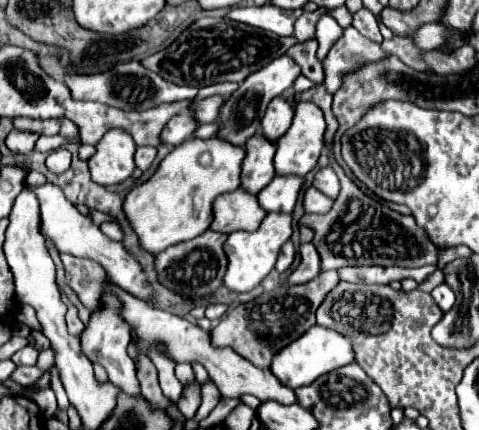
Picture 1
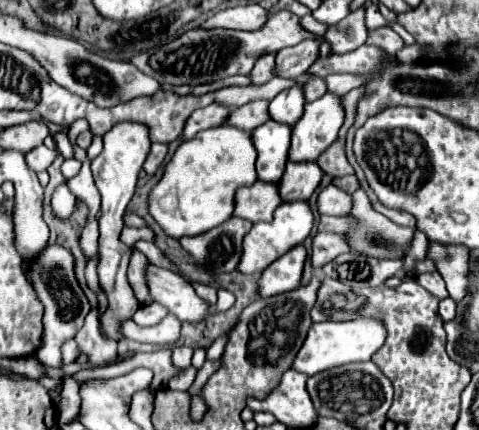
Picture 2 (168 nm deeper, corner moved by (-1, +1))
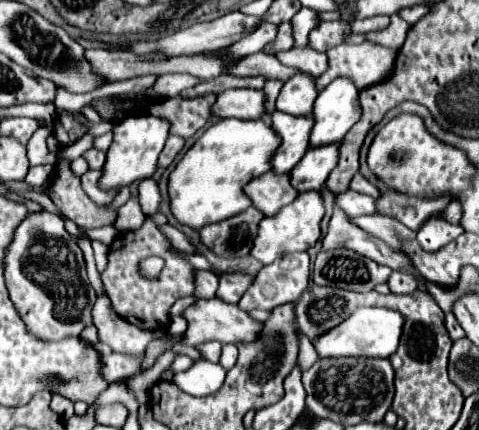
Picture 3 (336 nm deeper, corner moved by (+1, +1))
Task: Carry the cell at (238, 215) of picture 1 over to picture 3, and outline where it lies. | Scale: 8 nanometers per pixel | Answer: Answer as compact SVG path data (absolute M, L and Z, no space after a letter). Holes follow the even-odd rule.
M266 172L250 180L244 186L244 192L248 192L252 206L258 208L266 218L274 216L280 208L284 208L298 196L298 192L290 186L288 174L274 174L274 172Z

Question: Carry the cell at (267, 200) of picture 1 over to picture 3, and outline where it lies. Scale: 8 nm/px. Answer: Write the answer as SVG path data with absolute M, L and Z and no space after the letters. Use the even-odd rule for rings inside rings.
M338 144L310 148L304 158L290 170L292 186L298 192L320 190L338 162Z

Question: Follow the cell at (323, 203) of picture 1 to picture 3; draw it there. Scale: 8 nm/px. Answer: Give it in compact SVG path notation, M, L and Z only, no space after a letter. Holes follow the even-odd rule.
M344 190L336 194L336 206L340 206L348 216L362 216L362 214L374 214L374 198L354 192L354 190Z

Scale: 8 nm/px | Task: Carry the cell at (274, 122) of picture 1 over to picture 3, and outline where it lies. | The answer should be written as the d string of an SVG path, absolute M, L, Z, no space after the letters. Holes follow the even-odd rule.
M296 74L288 82L284 82L276 100L276 110L292 116L310 116L316 96L318 92L314 78L310 74Z

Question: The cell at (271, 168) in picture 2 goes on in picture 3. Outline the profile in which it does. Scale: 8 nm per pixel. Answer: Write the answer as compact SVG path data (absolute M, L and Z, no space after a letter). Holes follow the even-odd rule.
M274 112L270 116L272 120L272 130L282 138L280 146L276 148L272 156L272 172L286 174L290 172L298 160L306 154L308 150L308 134L312 128L312 116L290 116L284 112Z

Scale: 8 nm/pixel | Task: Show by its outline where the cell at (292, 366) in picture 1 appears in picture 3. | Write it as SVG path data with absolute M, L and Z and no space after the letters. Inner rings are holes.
M358 308L350 318L332 330L320 334L312 340L318 358L342 358L342 356L362 356L362 358L388 358L396 348L402 334L404 318L402 314L386 308Z

